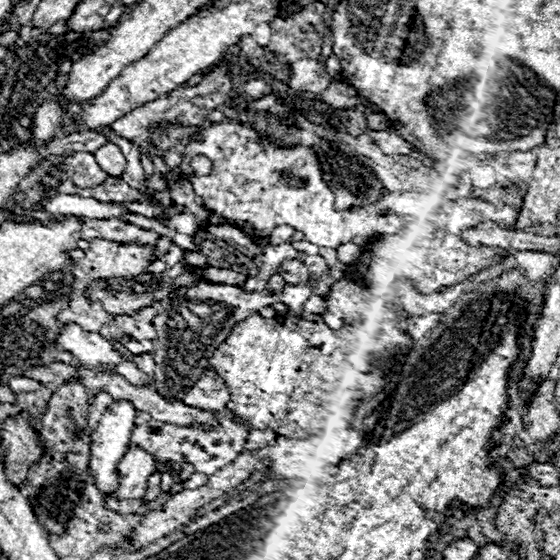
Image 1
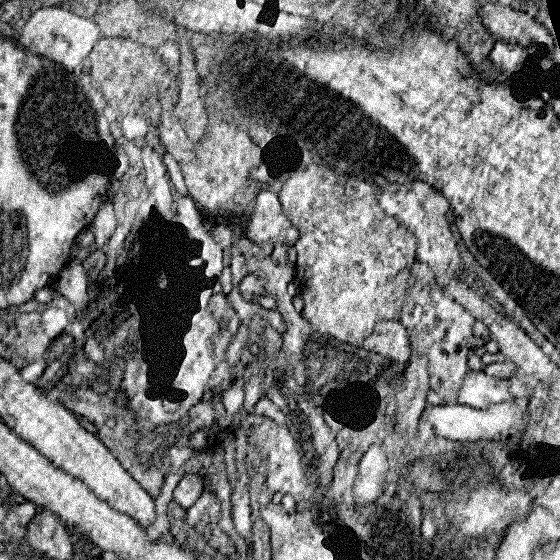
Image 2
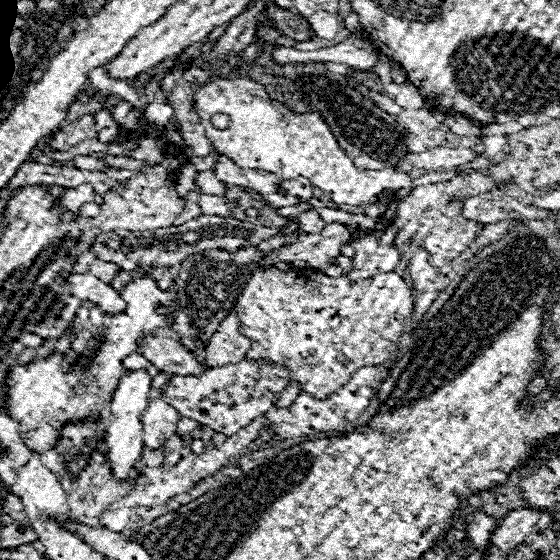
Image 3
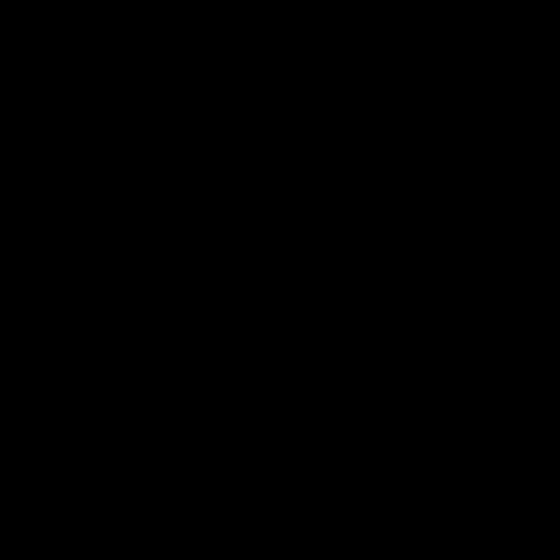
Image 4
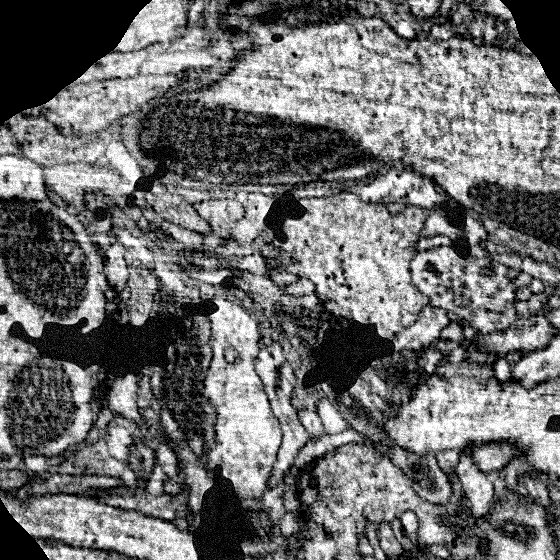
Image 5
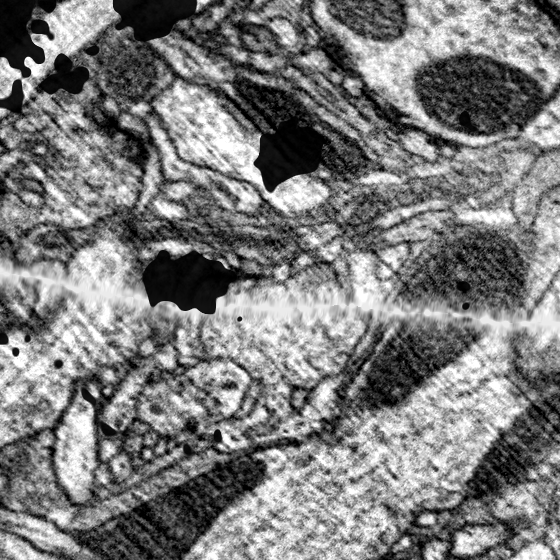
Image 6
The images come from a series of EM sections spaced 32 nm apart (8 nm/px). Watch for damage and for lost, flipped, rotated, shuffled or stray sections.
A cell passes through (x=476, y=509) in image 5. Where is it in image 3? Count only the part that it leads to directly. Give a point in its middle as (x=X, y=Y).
(x=84, y=286)

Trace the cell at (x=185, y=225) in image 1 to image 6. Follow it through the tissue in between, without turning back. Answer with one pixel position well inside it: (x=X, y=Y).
(x=176, y=191)

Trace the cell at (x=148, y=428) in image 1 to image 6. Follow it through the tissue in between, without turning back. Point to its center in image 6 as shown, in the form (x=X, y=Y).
(x=180, y=409)

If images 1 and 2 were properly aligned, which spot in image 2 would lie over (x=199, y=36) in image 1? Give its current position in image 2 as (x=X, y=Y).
(x=48, y=434)

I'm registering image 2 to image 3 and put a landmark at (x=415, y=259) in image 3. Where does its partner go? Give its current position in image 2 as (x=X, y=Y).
(x=260, y=177)

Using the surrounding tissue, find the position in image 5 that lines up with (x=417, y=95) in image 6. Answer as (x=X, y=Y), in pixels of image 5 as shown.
(x=79, y=299)

